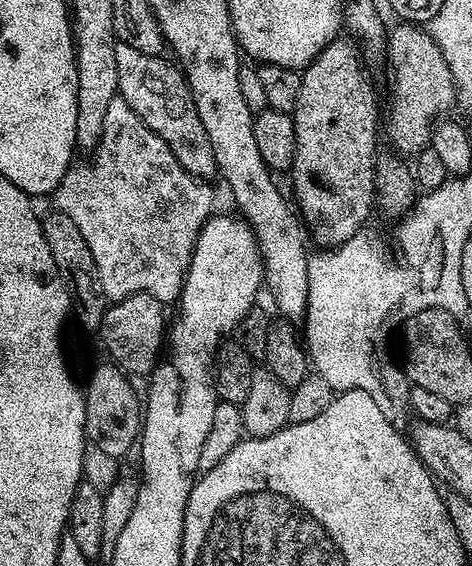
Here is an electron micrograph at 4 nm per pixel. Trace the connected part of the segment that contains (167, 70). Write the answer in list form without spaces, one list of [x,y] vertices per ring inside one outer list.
[[[118,42],[115,46],[115,70],[119,70],[117,90],[120,99],[125,100],[127,106],[131,106],[131,110],[135,110],[135,114],[139,114],[139,118],[143,118],[146,126],[155,134],[159,134],[159,138],[163,138],[163,142],[167,142],[167,146],[171,146],[171,154],[175,154],[175,158],[179,158],[179,166],[183,166],[183,170],[187,170],[198,178],[216,177],[218,171],[215,150],[211,146],[211,138],[207,138],[207,130],[203,130],[203,121],[199,119],[199,110],[195,110],[195,102],[189,89],[186,73],[182,69],[180,72],[175,65],[168,64],[165,59],[164,55],[143,54],[139,50],[134,50],[132,46]]]

